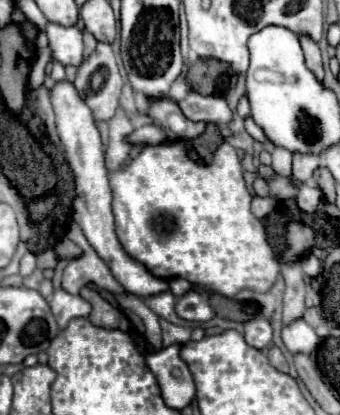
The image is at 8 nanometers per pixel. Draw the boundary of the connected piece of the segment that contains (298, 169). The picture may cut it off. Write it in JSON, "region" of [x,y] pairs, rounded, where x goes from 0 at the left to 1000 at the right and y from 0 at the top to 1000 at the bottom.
{"region":[[[865,369],[865,402],[859,417],[876,436],[912,441],[918,417],[941,402],[941,373],[912,373],[912,369]]]}

